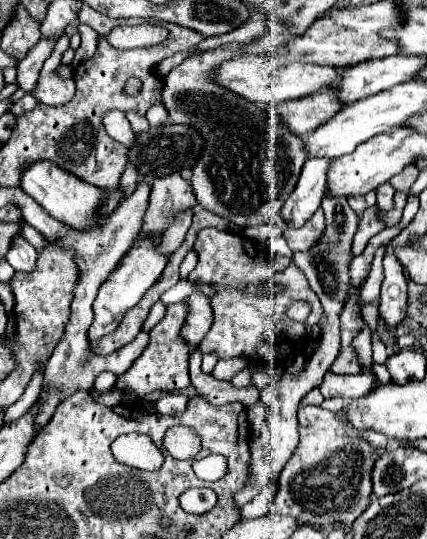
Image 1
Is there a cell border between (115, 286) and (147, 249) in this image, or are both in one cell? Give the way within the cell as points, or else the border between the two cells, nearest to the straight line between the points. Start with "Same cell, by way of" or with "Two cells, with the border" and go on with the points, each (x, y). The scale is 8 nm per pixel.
Same cell, by way of (121, 282)

